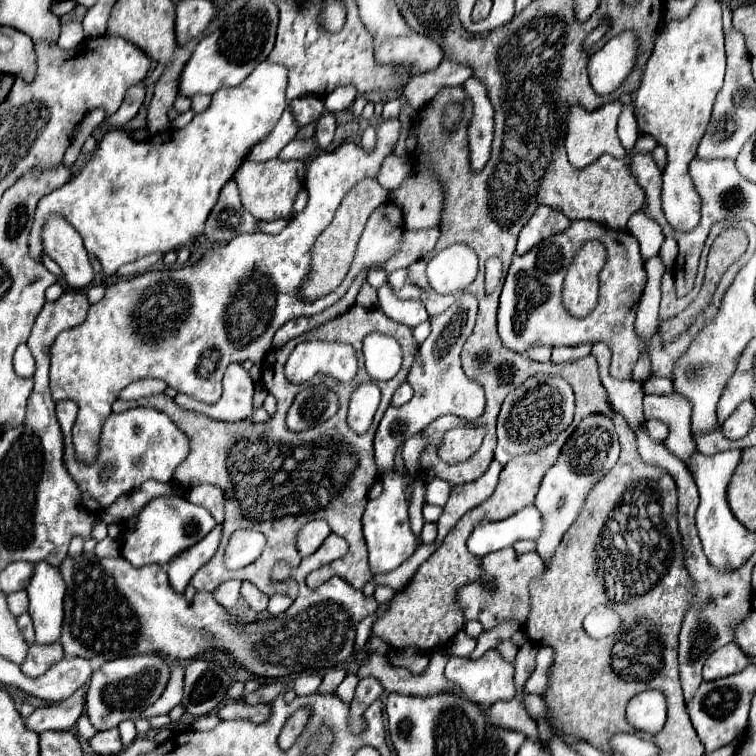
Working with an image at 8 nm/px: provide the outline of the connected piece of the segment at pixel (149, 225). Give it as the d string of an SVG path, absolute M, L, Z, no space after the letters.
M262 61L246 81L234 89L220 89L212 95L206 111L196 113L184 129L168 129L146 141L132 141L124 131L112 129L98 143L88 165L66 185L46 195L36 209L30 233L30 255L40 259L43 253L42 229L48 215L62 215L82 235L84 247L94 255L106 275L114 275L124 263L132 263L150 253L168 253L182 247L188 239L202 235L204 219L216 205L220 189L232 179L234 171L246 159L250 149L266 139L286 109L286 71L280 65Z

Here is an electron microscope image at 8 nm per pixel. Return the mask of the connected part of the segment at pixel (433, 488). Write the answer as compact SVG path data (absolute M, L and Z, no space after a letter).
M432 479L430 483L428 483L428 491L426 491L426 501L430 503L430 505L444 505L446 501L448 501L448 497L450 497L450 485L446 483L446 481L442 481L442 479Z

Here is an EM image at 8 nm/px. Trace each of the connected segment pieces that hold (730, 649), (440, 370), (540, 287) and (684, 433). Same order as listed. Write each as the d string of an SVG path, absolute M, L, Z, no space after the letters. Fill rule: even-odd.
M728 643L720 649L716 649L704 663L704 681L728 677L732 673L742 671L750 659L740 651L736 643Z
M462 293L442 315L432 319L432 333L430 337L418 345L414 355L414 363L408 373L408 383L414 389L414 397L410 403L402 407L388 407L374 439L376 463L380 475L384 475L394 468L396 451L416 433L420 433L428 423L434 419L452 413L464 421L475 421L485 409L486 399L482 396L482 387L476 381L470 381L462 367L460 367L460 351L466 343L468 335L472 333L474 321L478 313L478 301L470 293Z
M572 221L570 227L562 233L552 235L550 239L540 241L536 247L532 247L526 255L514 255L502 295L500 295L500 307L498 307L498 335L504 347L516 353L524 353L536 345L584 345L584 343L606 343L612 351L612 363L610 363L610 375L614 379L632 379L632 369L640 355L648 353L652 375L656 377L672 377L672 369L676 359L686 351L688 343L696 337L698 329L704 327L706 321L712 319L712 313L718 311L720 295L714 293L710 305L696 317L694 325L680 333L670 343L662 343L660 329L650 337L648 343L642 341L642 337L634 329L636 321L636 303L640 301L640 295L646 285L646 271L644 271L644 259L640 255L638 243L628 231L612 231L596 221ZM586 241L600 241L606 251L608 259L606 265L600 271L600 293L598 293L598 305L588 317L572 317L566 307L562 305L562 281L566 277L568 265L572 263L572 257L576 255L578 247ZM520 313L526 313L526 321L520 327Z
M644 395L644 417L646 421L660 419L670 425L666 447L682 461L696 451L690 431L690 403L682 395Z

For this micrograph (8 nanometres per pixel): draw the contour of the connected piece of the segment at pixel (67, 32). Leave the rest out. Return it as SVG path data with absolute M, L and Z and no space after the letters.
M68 21L60 25L60 37L58 37L58 47L62 49L74 49L84 41L82 33L82 23L80 21Z

